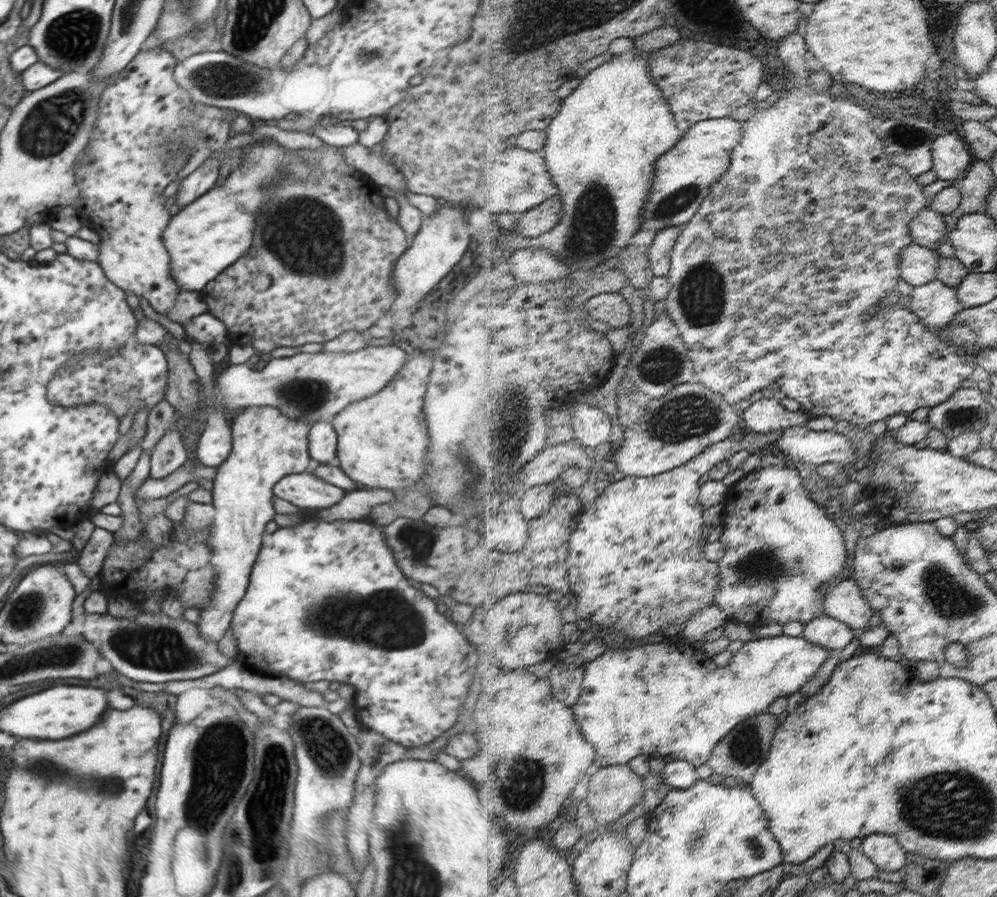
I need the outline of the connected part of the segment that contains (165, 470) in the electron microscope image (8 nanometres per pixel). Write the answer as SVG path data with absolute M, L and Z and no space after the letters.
M176 416L176 428L168 430L152 449L149 478L156 480L165 478L186 461L188 461L188 454L182 442L178 416Z

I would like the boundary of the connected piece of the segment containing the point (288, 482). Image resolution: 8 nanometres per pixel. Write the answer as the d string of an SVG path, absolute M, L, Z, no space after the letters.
M307 471L284 476L273 488L273 496L300 508L330 508L340 502L345 493L344 489Z

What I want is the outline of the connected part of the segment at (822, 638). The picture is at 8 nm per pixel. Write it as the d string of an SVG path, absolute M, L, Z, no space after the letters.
M829 615L817 617L805 625L804 636L829 649L844 649L856 638L856 629Z

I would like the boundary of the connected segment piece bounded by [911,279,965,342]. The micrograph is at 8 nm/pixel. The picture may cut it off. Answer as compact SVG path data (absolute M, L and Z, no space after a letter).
M938 279L914 287L912 297L911 308L926 322L927 328L940 333L941 342L946 328L950 328L957 314L965 309L958 300L957 288Z

